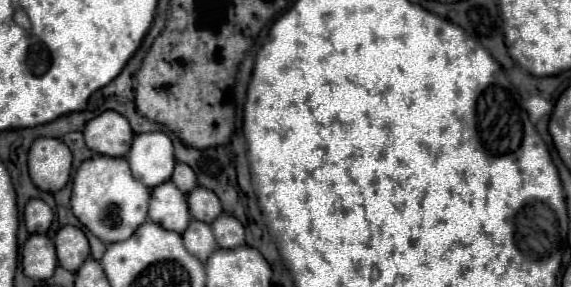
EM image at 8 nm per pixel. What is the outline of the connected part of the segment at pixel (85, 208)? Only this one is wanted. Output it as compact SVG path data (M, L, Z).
M93 155L91 159L85 159L81 167L75 171L73 191L71 191L71 209L73 209L73 215L79 219L79 223L87 227L97 239L101 239L103 243L117 243L117 241L129 239L137 231L137 227L147 221L149 195L151 195L151 189L143 187L143 183L133 179L125 157L115 159L107 155Z

